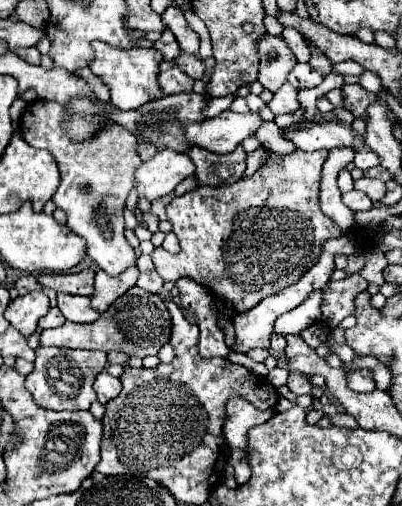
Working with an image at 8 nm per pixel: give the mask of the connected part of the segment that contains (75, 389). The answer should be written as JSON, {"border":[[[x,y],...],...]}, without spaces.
{"border":[[[38,347],[34,371],[26,375],[26,389],[32,393],[32,399],[44,409],[54,409],[54,411],[90,409],[92,401],[96,399],[92,383],[104,367],[106,367],[104,351],[74,351],[74,349]]]}

